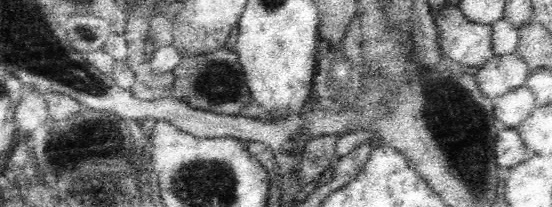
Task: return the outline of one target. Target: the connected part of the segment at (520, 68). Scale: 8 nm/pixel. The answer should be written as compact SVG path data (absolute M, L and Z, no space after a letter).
M514 53L494 55L478 68L475 75L484 96L496 100L499 96L522 86L529 77L528 65Z

